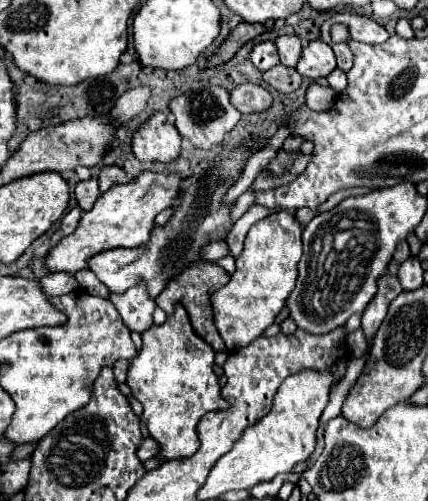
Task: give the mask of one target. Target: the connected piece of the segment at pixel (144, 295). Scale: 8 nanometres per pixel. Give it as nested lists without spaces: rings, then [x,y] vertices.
[[[138,281],[134,287],[130,287],[126,293],[116,295],[110,293],[108,301],[118,309],[122,321],[130,327],[130,331],[146,331],[152,327],[152,313],[154,313],[154,299],[148,295],[144,281]]]

